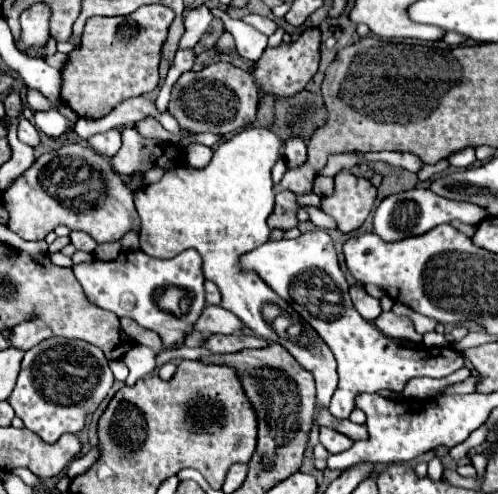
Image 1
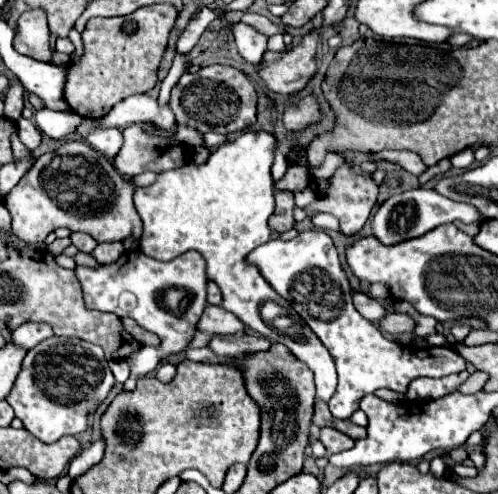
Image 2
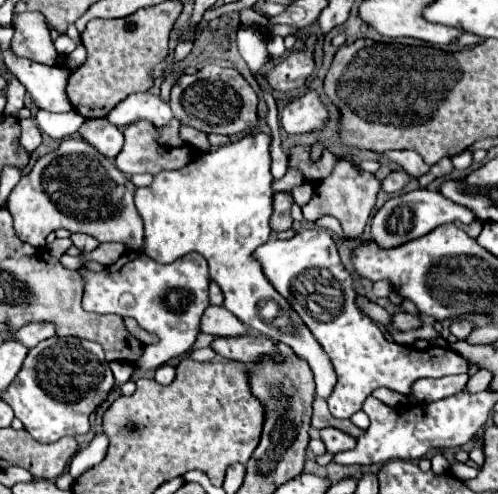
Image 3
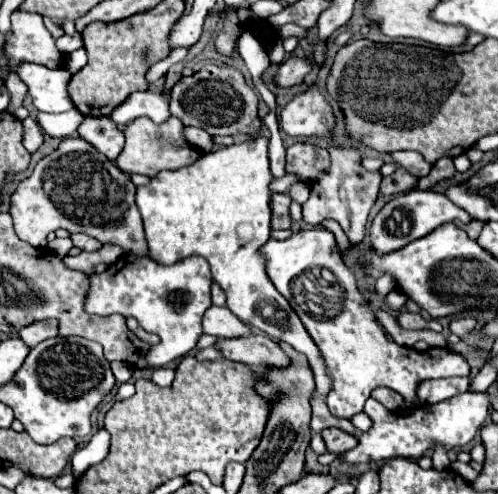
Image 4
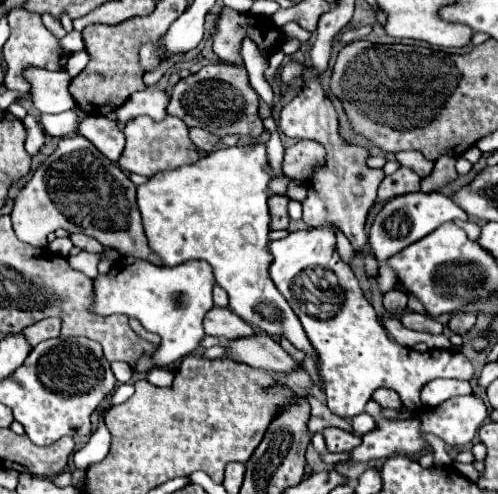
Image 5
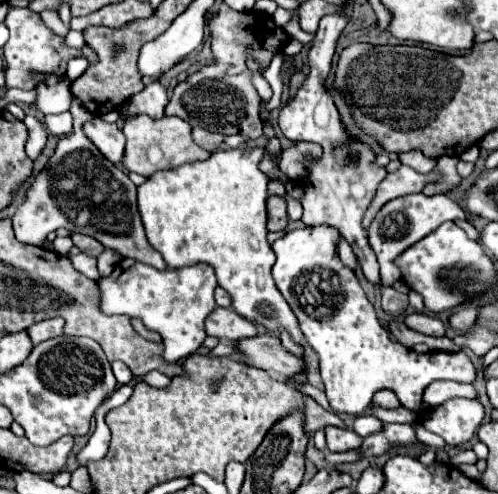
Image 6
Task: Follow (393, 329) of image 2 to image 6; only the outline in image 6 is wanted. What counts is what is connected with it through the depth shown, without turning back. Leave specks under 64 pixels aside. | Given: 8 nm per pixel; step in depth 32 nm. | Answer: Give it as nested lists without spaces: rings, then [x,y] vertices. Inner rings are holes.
[[[406,314],[404,316],[404,324],[416,332],[422,332],[422,334],[430,334],[430,336],[444,336],[446,332],[446,326],[434,318],[434,316],[426,316],[426,314]]]

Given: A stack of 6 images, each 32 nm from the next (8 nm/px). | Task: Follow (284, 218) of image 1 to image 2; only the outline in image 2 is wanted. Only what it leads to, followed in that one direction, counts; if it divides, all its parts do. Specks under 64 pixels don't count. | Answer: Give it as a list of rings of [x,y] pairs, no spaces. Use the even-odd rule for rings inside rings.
[[[286,190],[276,192],[276,208],[268,224],[274,232],[286,232],[294,228],[296,220],[294,220],[294,194],[292,192],[286,192]]]

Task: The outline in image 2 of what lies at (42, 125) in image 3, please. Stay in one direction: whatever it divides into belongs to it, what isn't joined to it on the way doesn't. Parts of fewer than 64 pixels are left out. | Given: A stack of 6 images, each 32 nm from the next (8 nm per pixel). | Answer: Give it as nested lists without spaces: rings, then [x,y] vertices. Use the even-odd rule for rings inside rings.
[[[38,110],[34,114],[34,122],[36,122],[38,130],[50,138],[56,138],[56,140],[72,134],[80,120],[82,118],[76,114],[56,112],[56,110]]]

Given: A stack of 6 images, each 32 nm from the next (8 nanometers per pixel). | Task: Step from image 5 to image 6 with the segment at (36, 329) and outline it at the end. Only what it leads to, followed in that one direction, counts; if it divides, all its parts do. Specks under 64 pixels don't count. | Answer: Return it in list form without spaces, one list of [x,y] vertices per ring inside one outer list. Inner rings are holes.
[[[48,318],[48,320],[32,324],[26,332],[28,332],[32,344],[36,346],[36,344],[40,344],[44,340],[60,336],[62,334],[62,326],[64,326],[64,320],[60,320],[60,318]]]

